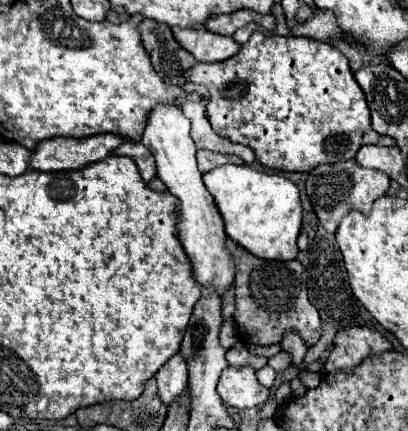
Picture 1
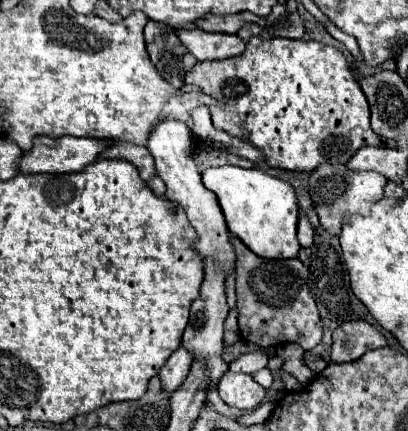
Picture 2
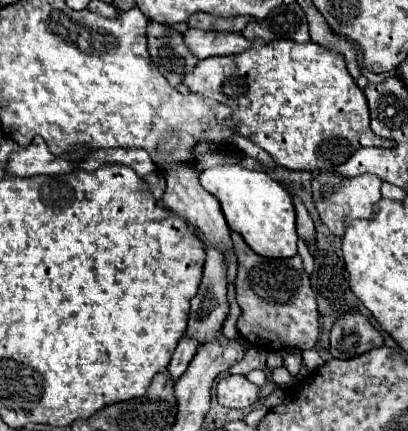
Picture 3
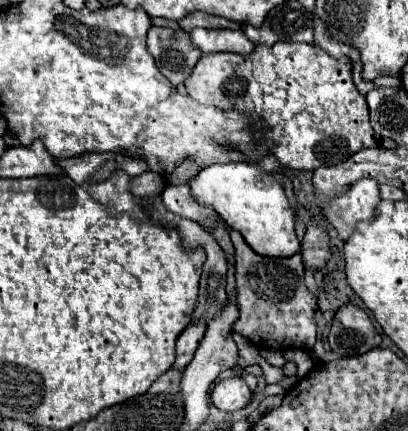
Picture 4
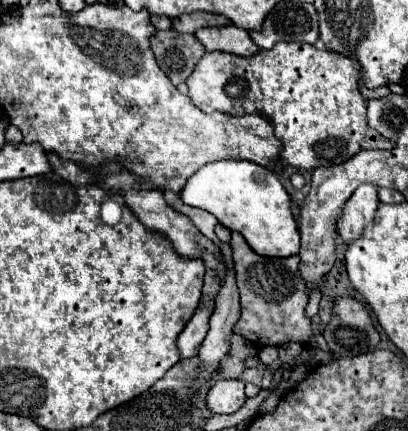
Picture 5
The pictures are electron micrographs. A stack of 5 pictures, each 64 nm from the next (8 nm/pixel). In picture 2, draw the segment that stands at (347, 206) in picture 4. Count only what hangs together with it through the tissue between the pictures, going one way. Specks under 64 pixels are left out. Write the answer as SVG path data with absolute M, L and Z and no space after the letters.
M324 164L324 166L316 168L310 174L310 196L312 196L314 208L320 216L320 224L324 226L324 230L338 236L340 228L342 228L344 220L348 220L348 216L354 216L354 214L368 216L372 204L382 198L386 182L388 180L384 180L382 174L376 174L376 172L350 172L342 164Z

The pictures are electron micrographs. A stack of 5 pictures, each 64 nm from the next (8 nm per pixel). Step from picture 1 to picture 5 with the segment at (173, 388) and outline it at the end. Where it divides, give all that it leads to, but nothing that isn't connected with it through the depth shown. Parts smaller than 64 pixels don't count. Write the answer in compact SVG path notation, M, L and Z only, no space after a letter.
M198 304L194 316L190 318L186 328L178 336L178 348L182 352L182 358L192 358L200 350L200 344L202 344L204 336L208 334L208 318L210 318L210 314L212 312L204 312L204 308L200 308L200 304Z

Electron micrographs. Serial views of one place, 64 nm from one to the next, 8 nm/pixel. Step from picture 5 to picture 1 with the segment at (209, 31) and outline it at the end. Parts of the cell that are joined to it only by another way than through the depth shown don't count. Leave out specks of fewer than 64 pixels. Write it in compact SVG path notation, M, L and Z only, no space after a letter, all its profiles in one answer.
M172 28L174 38L180 42L184 50L188 50L198 62L222 62L232 58L234 54L240 52L240 44L232 36L222 36L214 34L208 30L182 30L182 28Z

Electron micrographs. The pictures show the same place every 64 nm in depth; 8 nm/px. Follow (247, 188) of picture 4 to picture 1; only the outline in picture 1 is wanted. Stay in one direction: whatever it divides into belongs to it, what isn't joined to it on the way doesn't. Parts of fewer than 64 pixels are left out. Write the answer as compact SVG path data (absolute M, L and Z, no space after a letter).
M218 166L204 174L204 184L214 196L224 218L226 234L264 260L292 260L298 254L296 238L302 228L302 204L294 182L278 174L266 174L250 166Z

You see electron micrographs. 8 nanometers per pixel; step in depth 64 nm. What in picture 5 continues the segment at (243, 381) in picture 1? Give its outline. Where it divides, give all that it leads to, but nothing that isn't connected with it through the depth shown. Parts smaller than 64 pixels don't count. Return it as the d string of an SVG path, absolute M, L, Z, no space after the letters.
M218 380L206 394L206 408L214 414L232 414L246 402L242 380Z

